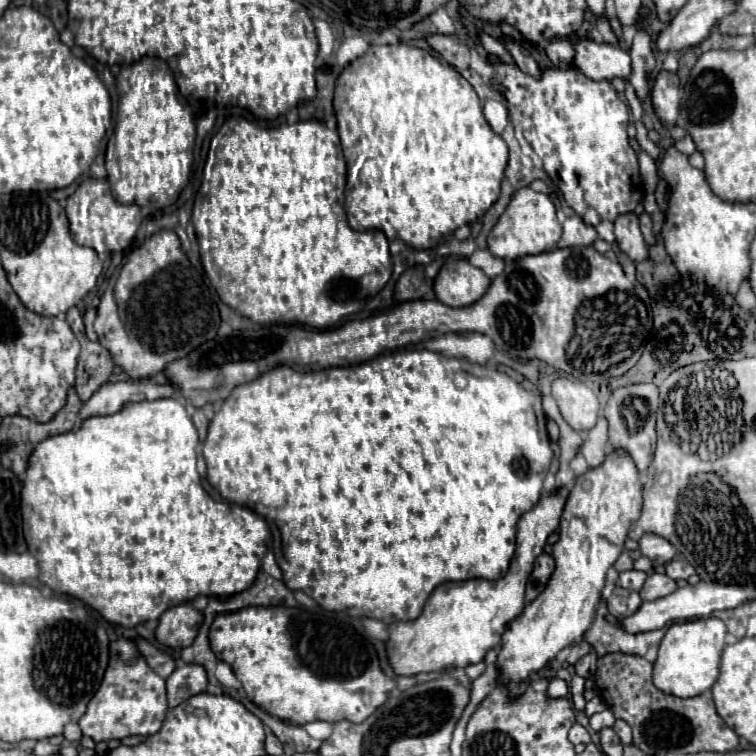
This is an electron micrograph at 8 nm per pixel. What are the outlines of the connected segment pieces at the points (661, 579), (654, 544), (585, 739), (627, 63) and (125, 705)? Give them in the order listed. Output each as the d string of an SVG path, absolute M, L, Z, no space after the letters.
M653 573L647 577L643 589L641 589L641 599L643 601L655 601L659 597L665 597L677 589L677 583L667 577L665 573Z
M651 533L641 537L639 549L645 557L649 557L651 561L659 561L663 565L667 565L675 557L675 547L667 539L659 535L651 535Z
M575 723L573 727L571 727L571 731L569 731L569 741L573 743L573 745L577 745L577 743L589 743L591 741L591 735L589 735L589 731L585 729L585 727L581 727L579 723Z
M579 41L575 43L575 67L585 73L589 79L595 81L611 81L615 77L627 79L631 75L631 57L629 52L607 45L607 43L595 43L595 41Z
M119 639L111 643L111 659L101 681L99 691L87 705L85 715L79 719L83 735L95 743L109 739L123 739L129 735L153 735L161 729L167 713L165 679L149 669L145 659L139 655L131 639Z

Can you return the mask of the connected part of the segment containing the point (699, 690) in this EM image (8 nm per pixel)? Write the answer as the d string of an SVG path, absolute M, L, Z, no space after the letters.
M717 617L673 623L667 629L665 637L661 639L659 655L657 655L657 661L653 663L653 683L663 693L683 697L683 699L703 695L713 687L713 683L719 675L719 661L721 661L723 649L737 641L739 639L735 635L731 635L725 629L725 623Z

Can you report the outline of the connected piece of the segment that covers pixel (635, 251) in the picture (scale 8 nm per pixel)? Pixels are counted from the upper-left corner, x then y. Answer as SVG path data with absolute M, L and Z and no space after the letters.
M623 213L615 219L615 239L619 249L633 261L647 259L647 245L639 231L639 219L635 213Z

